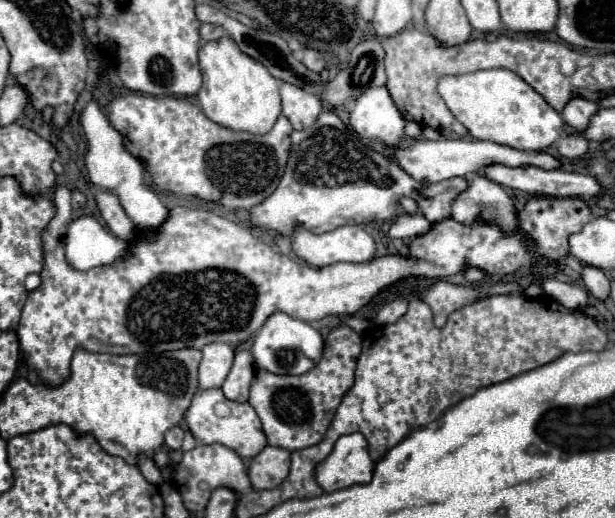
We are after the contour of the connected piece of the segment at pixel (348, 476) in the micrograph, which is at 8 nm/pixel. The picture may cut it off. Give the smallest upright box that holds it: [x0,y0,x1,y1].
[316,433,374,491]

